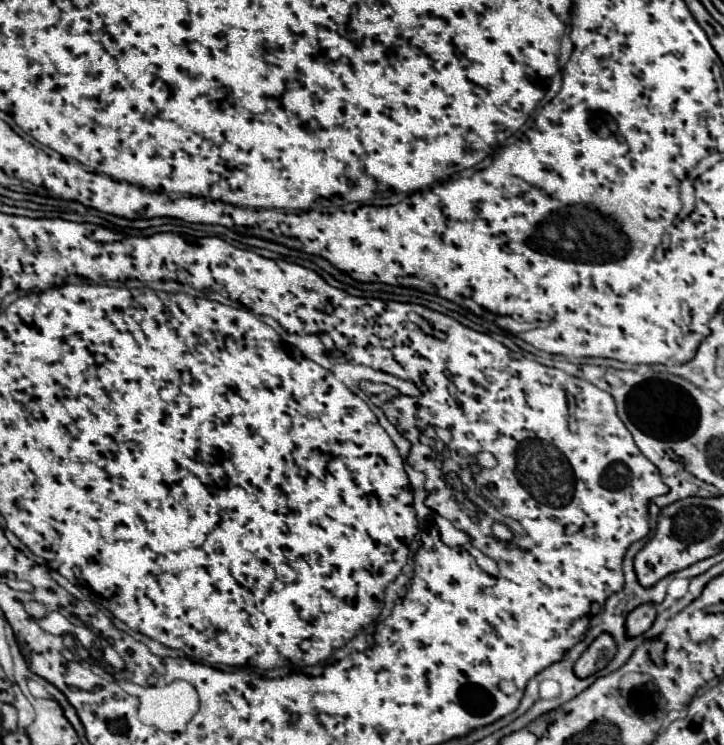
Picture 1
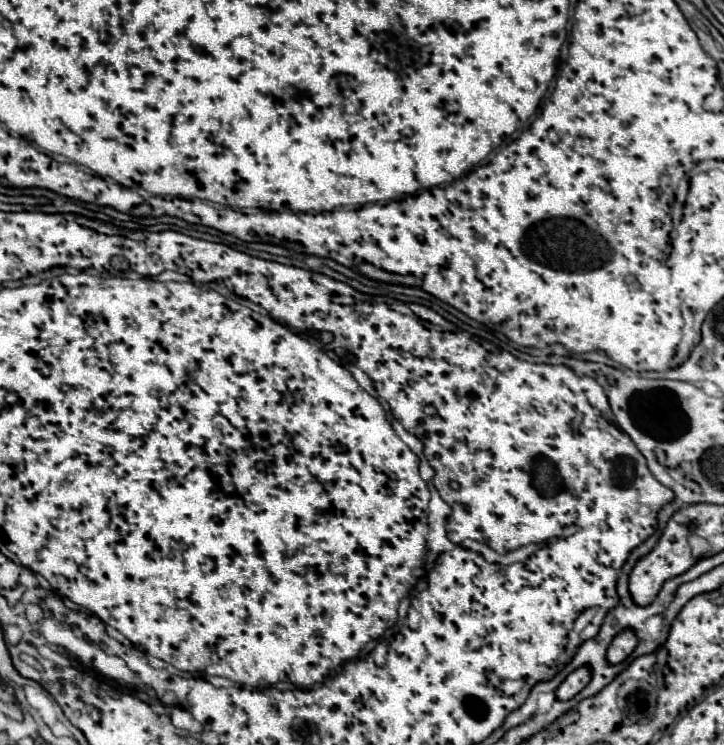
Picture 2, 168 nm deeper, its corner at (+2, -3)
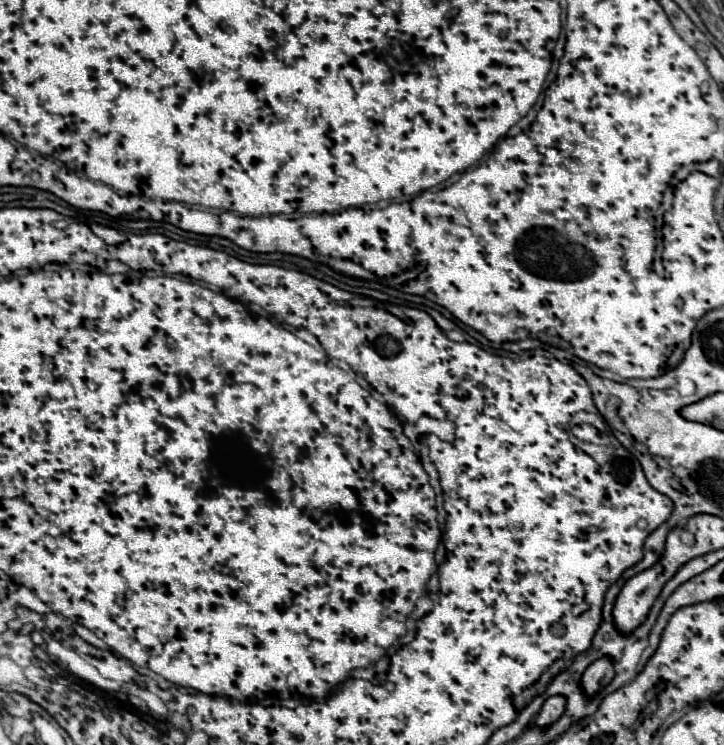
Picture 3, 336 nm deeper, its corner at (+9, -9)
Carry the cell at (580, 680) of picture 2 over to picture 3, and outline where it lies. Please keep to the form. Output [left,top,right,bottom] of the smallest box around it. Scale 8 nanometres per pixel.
[536,696,566,728]

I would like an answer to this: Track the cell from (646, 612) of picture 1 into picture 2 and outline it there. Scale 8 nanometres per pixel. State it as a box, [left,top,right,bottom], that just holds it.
[607,630,637,664]

